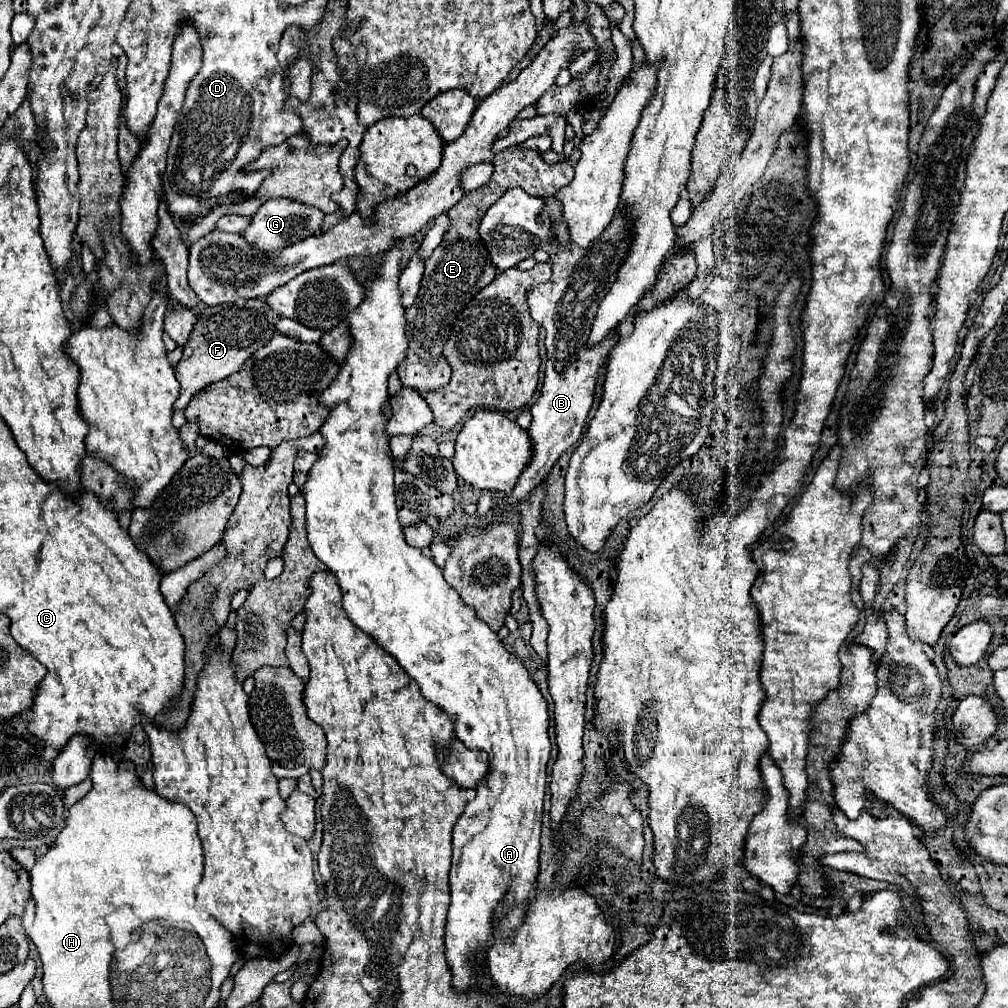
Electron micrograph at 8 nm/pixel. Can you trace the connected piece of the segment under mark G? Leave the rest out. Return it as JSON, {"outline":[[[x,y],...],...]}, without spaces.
{"outline":[[[271,199],[259,207],[259,211],[255,213],[255,217],[253,217],[251,225],[247,227],[247,231],[243,233],[243,237],[247,239],[247,243],[259,247],[261,251],[271,253],[285,245],[291,245],[295,241],[301,241],[301,239],[307,239],[307,237],[319,233],[321,225],[323,225],[323,217],[325,217],[325,213],[317,207],[299,203],[299,201],[291,201],[291,199]]]}

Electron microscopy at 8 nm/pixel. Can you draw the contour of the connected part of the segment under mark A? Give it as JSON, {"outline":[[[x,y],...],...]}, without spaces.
{"outline":[[[395,245],[377,259],[379,269],[367,267],[369,275],[363,281],[365,301],[349,315],[353,347],[337,379],[321,395],[321,403],[331,407],[331,415],[319,429],[325,437],[325,447],[319,453],[315,467],[309,471],[309,479],[301,493],[307,501],[307,535],[311,549],[317,559],[337,575],[343,591],[343,609],[349,619],[361,627],[361,631],[371,635],[407,671],[407,675],[419,683],[425,699],[451,715],[455,735],[467,747],[481,749],[489,755],[487,779],[479,781],[475,787],[475,799],[467,803],[463,815],[453,827],[453,865],[449,875],[451,905],[445,927],[445,957],[453,973],[453,991],[465,993],[477,983],[477,971],[487,963],[487,951],[493,945],[493,933],[497,929],[493,915],[507,893],[513,897],[513,907],[499,921],[503,937],[511,937],[523,923],[527,905],[533,899],[539,873],[539,835],[551,753],[551,741],[547,735],[549,715],[547,703],[523,663],[517,661],[517,657],[503,647],[497,633],[461,601],[459,593],[443,579],[443,569],[421,555],[419,549],[409,547],[403,539],[395,507],[395,467],[391,461],[389,439],[385,435],[387,417],[381,413],[383,403],[389,401],[387,379],[397,371],[399,359],[403,359],[407,351],[407,337],[403,331],[405,307],[401,305],[401,291],[397,287],[399,259],[401,251]]]}

